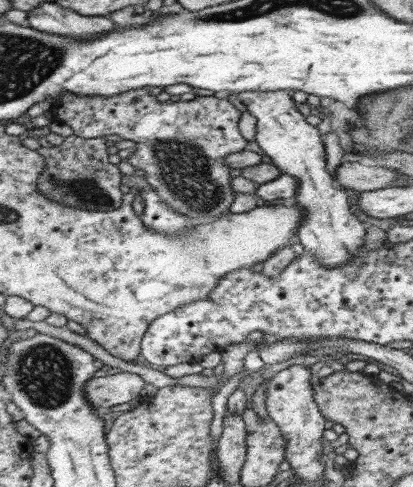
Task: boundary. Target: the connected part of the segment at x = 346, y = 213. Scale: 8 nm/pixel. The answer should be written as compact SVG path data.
M288 90L248 91L238 95L242 103L249 109L249 112L252 112L258 118L258 145L266 155L272 158L272 163L282 170L283 175L294 176L299 181L300 191L298 191L295 202L308 210L308 217L304 219L304 225L300 227L298 240L319 259L320 265L340 267L340 265L348 264L348 261L352 261L352 257L359 254L360 247L364 245L367 225L350 211L348 193L344 189L336 190L332 186L332 178L326 172L326 154L324 154L324 144L322 144L320 132L298 110L299 103Z

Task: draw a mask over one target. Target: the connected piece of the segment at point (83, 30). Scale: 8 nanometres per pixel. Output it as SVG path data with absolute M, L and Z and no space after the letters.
M56 1L44 2L44 5L30 11L26 26L44 32L54 32L54 34L66 34L70 37L84 37L124 28L119 24L116 26L116 22L110 16L80 14L79 11L64 8Z

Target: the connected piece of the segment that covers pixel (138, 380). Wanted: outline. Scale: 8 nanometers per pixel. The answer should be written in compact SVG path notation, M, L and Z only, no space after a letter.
M132 372L116 373L113 376L94 378L88 384L87 395L97 410L107 411L127 405L148 388L144 376Z

